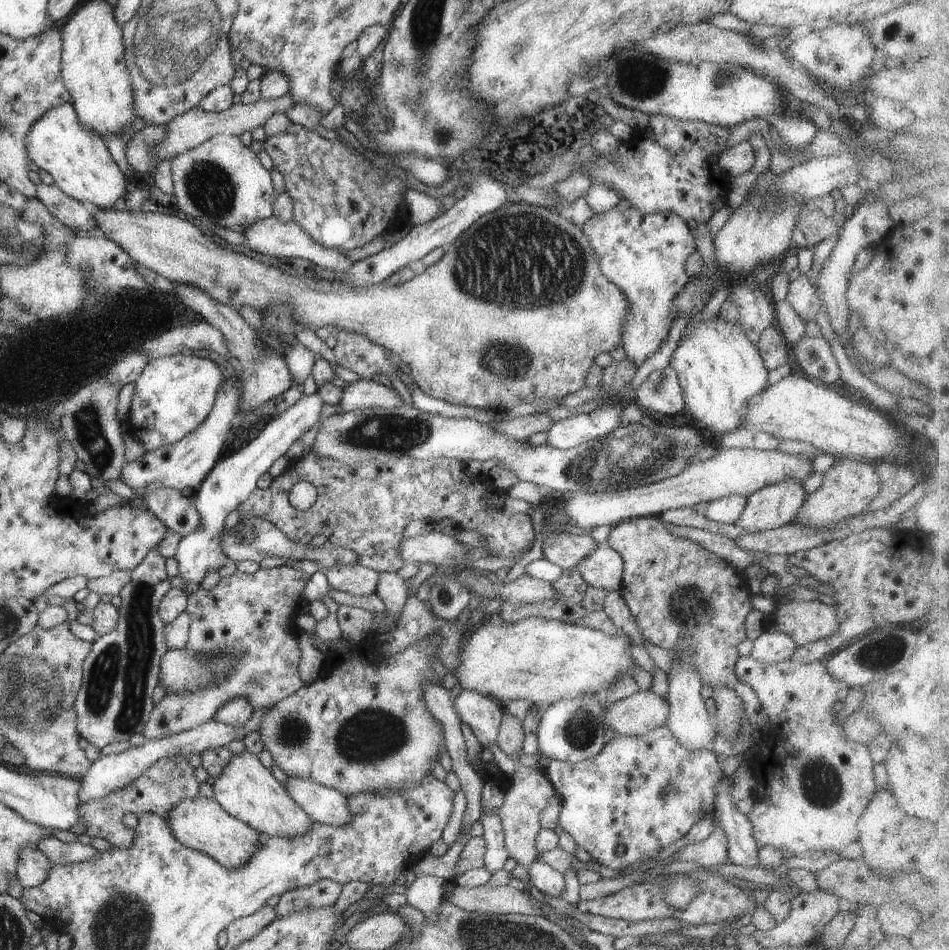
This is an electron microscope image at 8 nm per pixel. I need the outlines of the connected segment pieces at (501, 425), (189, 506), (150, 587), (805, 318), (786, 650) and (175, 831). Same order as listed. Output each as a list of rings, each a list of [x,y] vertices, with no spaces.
[[[535,413],[514,420],[506,420],[506,422],[498,421],[494,430],[512,440],[527,441],[536,432],[547,431],[554,423],[548,414]]]
[[[159,488],[152,492],[136,492],[148,505],[154,516],[158,516],[166,523],[170,532],[182,536],[198,530],[202,518],[196,510],[195,502],[191,497],[185,497],[179,490]]]
[[[158,546],[152,547],[142,562],[131,570],[132,580],[120,591],[122,606],[119,608],[116,628],[93,641],[92,650],[83,662],[82,684],[74,701],[76,729],[89,744],[98,746],[100,749],[112,742],[129,740],[130,736],[141,733],[146,728],[153,709],[152,696],[158,683],[161,658],[170,650],[164,640],[165,622],[160,618],[159,606],[166,592],[170,590],[172,581],[166,574],[166,559],[156,548]]]
[[[801,274],[790,282],[785,300],[788,300],[804,324],[816,322],[818,312],[824,308],[814,284],[806,274]]]
[[[765,629],[756,640],[750,656],[764,663],[777,663],[791,658],[796,652],[797,644],[787,634],[770,632]]]
[[[202,795],[182,800],[178,806],[174,806],[170,810],[166,822],[170,825],[172,836],[182,846],[212,856],[214,860],[217,860],[229,870],[238,870],[244,864],[248,864],[248,860],[260,848],[261,832],[254,830],[248,824],[244,824],[238,818],[230,816],[221,804],[216,802],[216,799],[203,797]]]

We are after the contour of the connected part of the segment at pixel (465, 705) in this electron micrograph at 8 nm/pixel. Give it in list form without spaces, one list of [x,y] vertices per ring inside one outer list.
[[[462,690],[454,702],[455,711],[461,720],[470,726],[482,749],[489,748],[490,744],[496,745],[505,712],[503,704],[493,696],[478,694],[476,690]]]

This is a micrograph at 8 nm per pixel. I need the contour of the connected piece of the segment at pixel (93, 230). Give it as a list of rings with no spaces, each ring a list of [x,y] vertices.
[[[56,184],[37,185],[37,199],[48,208],[48,212],[58,218],[64,226],[74,228],[79,234],[98,234],[100,229],[96,226],[91,206],[68,196]]]

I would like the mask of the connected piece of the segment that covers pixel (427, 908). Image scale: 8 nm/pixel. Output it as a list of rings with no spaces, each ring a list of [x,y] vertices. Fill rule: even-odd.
[[[420,874],[408,888],[407,904],[422,912],[425,918],[436,920],[446,885],[445,880],[438,876]]]

